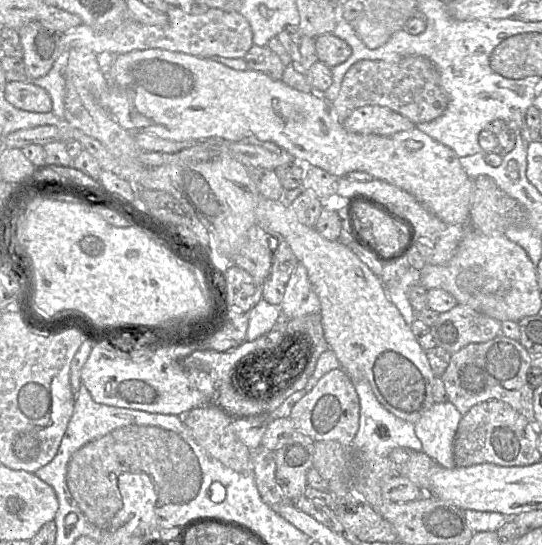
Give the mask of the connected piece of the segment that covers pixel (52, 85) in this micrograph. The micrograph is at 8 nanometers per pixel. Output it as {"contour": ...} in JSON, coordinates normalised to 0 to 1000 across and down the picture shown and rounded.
{"contour":[[[122,97],[103,110],[94,128],[83,139],[57,147],[65,156],[90,171],[96,183],[96,207],[111,218],[118,218],[120,125]]]}

